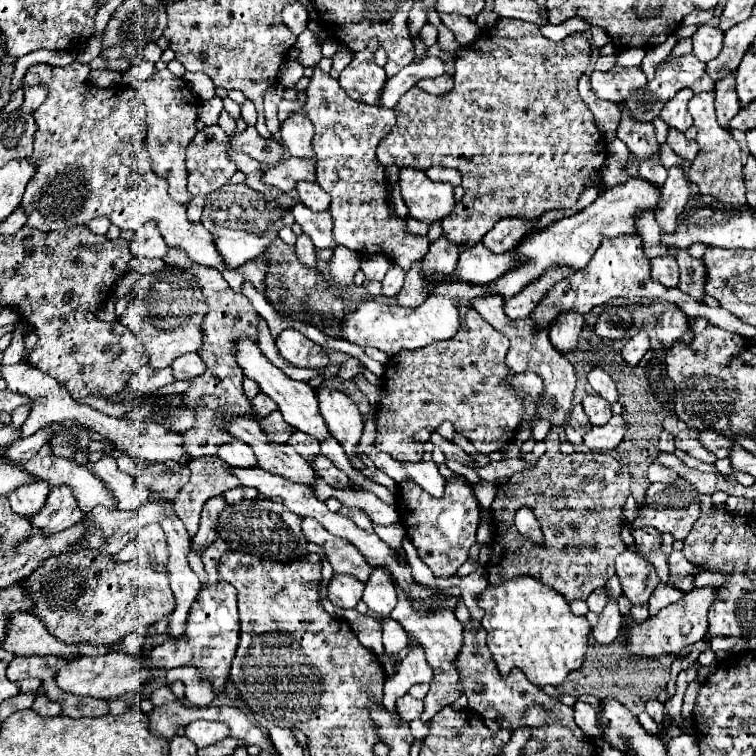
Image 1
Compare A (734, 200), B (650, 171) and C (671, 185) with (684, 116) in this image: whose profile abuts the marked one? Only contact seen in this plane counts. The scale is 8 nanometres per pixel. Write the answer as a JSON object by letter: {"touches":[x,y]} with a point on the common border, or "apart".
{"A":{"touches":[689,110]},"B":"apart","C":"apart"}

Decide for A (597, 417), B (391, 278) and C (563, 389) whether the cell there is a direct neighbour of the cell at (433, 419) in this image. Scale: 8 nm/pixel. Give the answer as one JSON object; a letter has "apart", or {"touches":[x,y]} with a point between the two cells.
{"A":"apart","B":"apart","C":{"touches":[505,356]}}

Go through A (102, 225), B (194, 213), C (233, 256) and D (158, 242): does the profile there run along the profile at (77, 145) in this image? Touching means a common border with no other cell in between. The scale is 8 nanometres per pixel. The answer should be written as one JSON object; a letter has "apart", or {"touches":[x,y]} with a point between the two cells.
{"A":{"touches":[99,216]},"B":{"touches":[189,218]},"C":{"touches":[219,252]},"D":{"touches":[158,228]}}

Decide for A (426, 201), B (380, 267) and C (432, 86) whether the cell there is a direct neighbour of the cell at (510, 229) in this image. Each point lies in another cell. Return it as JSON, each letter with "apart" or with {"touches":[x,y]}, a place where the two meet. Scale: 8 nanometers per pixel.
{"A":"apart","B":"apart","C":"apart"}

